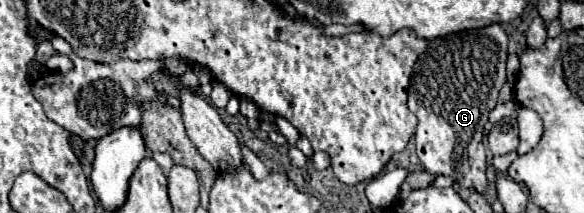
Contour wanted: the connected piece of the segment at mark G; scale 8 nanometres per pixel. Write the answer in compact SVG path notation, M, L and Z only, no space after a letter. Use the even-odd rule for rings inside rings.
M491 24L479 30L465 30L459 34L449 34L437 40L431 40L427 50L417 58L411 86L409 86L409 110L419 118L415 130L417 156L425 168L425 172L433 176L451 176L461 188L475 190L485 194L489 188L487 180L487 162L483 148L483 130L489 118L489 112L497 104L499 90L503 88L505 76L505 58L507 58L507 34L501 24Z

